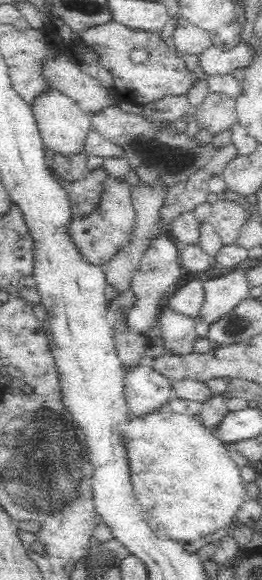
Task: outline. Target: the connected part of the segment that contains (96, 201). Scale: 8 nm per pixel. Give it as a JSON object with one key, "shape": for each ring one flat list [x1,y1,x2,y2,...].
{"shape":[[100,166,87,173,86,177,80,181,71,184,61,181,62,187,68,193,69,200,71,200,74,219,83,219,99,207,107,175,107,171,103,166]]}

